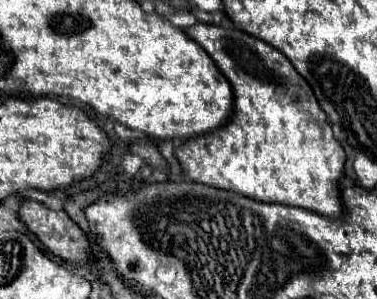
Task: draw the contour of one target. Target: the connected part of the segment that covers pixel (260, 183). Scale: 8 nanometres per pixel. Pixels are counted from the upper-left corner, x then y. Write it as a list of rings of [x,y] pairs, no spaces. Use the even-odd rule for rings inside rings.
[[[222,21],[222,25],[194,23],[192,27],[186,27],[184,33],[212,57],[234,93],[234,113],[222,127],[186,139],[180,147],[174,149],[174,155],[190,181],[236,191],[240,195],[266,203],[304,207],[326,217],[340,217],[342,203],[338,179],[344,173],[346,155],[342,145],[334,139],[328,117],[318,105],[306,79],[278,49],[240,31],[230,21]]]

